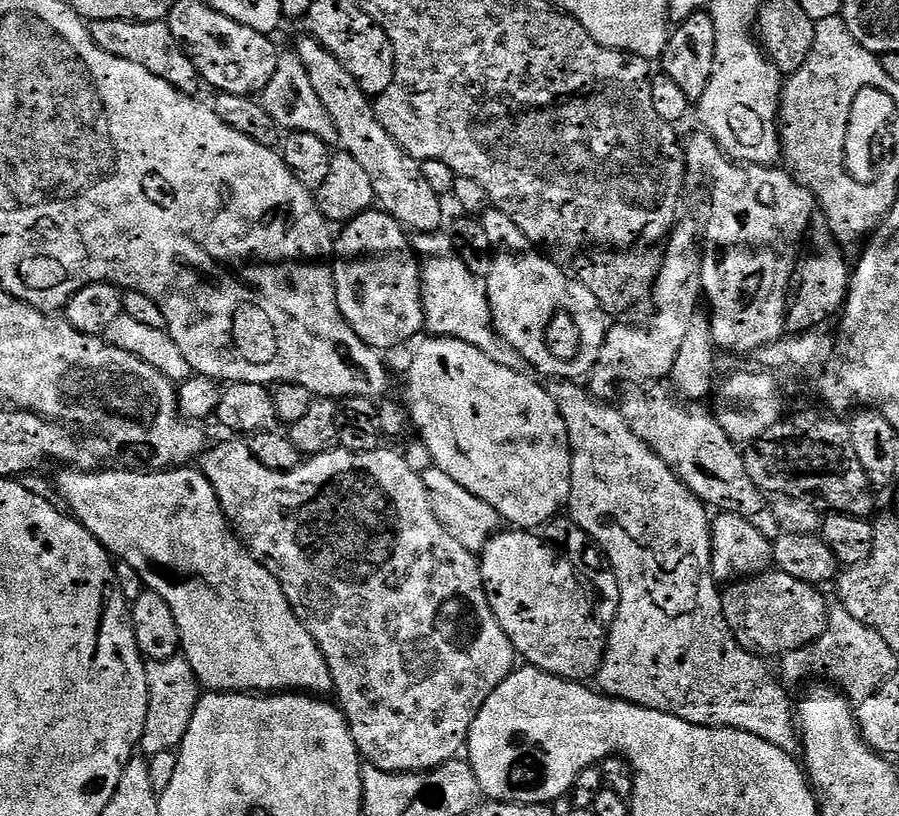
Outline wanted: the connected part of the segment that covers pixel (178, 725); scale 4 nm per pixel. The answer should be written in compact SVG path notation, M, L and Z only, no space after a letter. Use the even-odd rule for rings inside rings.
M177 654L166 661L154 661L146 667L148 683L148 709L144 736L140 739L139 751L145 757L151 757L163 751L179 749L182 738L190 726L190 718L202 695L202 689L196 680L194 670Z

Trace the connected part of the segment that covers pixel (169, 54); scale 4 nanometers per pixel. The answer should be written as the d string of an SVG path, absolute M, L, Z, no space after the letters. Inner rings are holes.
M94 20L88 24L88 32L106 54L114 54L114 58L126 58L126 62L135 62L138 66L146 66L150 74L162 78L162 82L170 82L174 90L184 96L196 96L202 81L194 62L182 50L178 38L170 34L170 26L163 20L158 22L138 22L137 20Z

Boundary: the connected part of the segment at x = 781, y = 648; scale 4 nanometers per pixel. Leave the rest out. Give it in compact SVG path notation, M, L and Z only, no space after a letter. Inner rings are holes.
M769 570L759 576L747 580L732 582L723 589L724 620L732 631L732 637L748 652L755 656L769 658L768 656L783 657L785 652L796 652L814 644L817 638L824 633L828 625L830 604L824 601L819 587L802 582L798 578L790 578L790 574L779 570Z

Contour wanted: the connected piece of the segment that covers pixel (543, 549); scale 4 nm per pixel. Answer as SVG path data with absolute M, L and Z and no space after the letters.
M497 531L496 535L491 536L478 556L484 592L488 595L490 610L498 626L502 626L506 638L510 638L517 657L531 667L563 680L591 681L604 657L606 632L593 609L584 605L585 589L574 566L562 554L558 555L555 547L541 540L535 531L504 531Z

